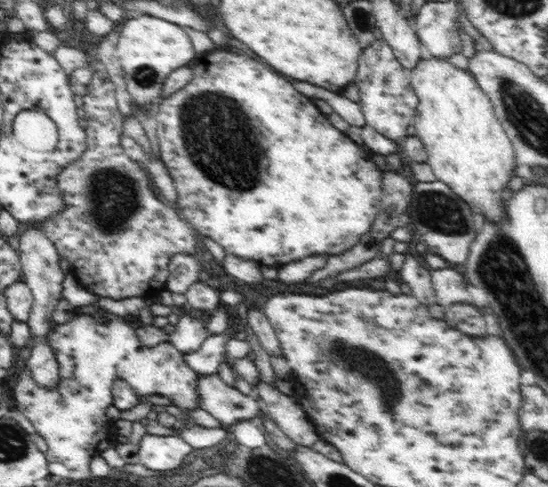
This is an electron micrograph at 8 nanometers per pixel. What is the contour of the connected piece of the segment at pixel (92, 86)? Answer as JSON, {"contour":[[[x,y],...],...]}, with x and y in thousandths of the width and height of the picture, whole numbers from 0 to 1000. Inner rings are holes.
{"contour":[[[181,138],[175,152],[170,156],[170,164],[159,177],[155,177],[155,187],[150,193],[148,209],[151,209],[150,222],[155,230],[153,242],[159,246],[159,263],[155,263],[157,277],[157,306],[146,316],[146,322],[133,326],[126,337],[119,335],[119,345],[104,361],[102,384],[109,390],[109,400],[115,407],[115,417],[122,421],[119,431],[108,437],[100,437],[93,446],[86,446],[77,456],[77,474],[86,480],[84,489],[89,489],[97,497],[97,505],[108,513],[108,526],[111,526],[111,538],[119,534],[126,546],[130,546],[130,559],[133,567],[144,575],[144,583],[151,583],[162,600],[170,604],[181,604],[181,608],[199,608],[206,616],[224,616],[224,612],[235,612],[239,608],[257,608],[257,612],[270,614],[297,595],[307,577],[305,567],[308,567],[308,534],[316,528],[316,522],[356,522],[359,509],[356,501],[358,472],[341,456],[327,446],[323,435],[316,427],[308,427],[305,419],[297,419],[283,394],[276,390],[276,374],[268,366],[268,357],[257,349],[261,341],[254,341],[252,331],[245,331],[235,324],[235,318],[228,314],[224,298],[221,298],[221,283],[226,279],[226,238],[221,236],[217,222],[214,220],[214,205],[210,201],[210,183],[206,168],[203,168],[197,150],[188,138]]]}

